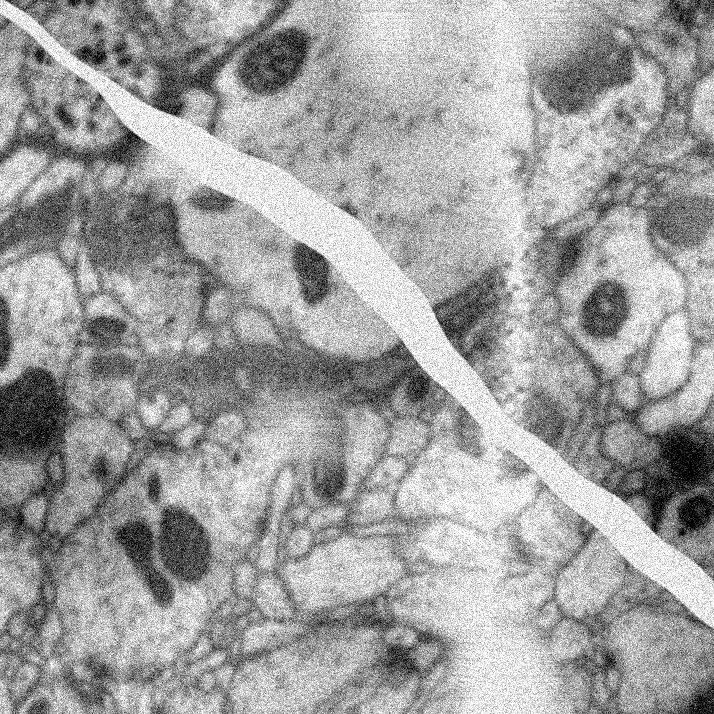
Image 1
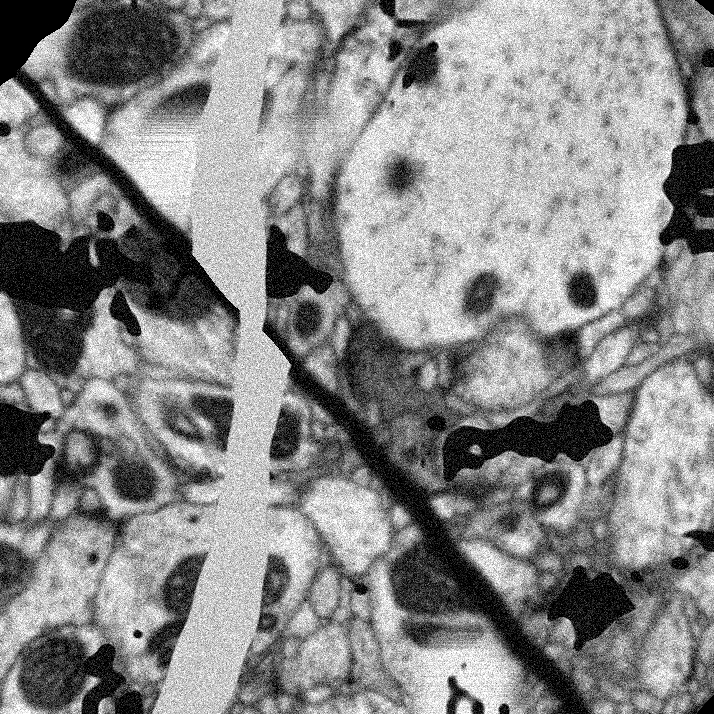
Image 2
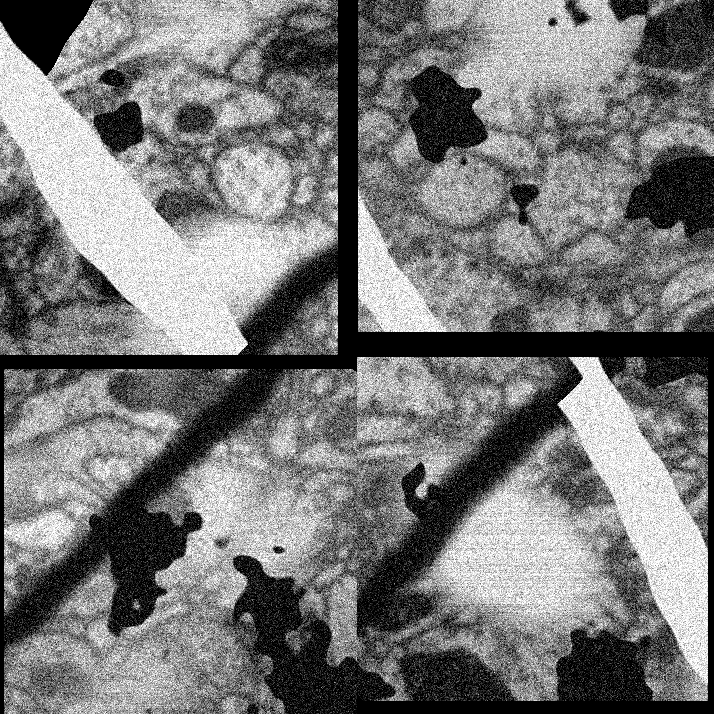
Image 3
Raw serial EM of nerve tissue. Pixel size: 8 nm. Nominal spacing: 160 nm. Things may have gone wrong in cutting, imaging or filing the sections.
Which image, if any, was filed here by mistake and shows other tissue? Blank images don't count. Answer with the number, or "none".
3

